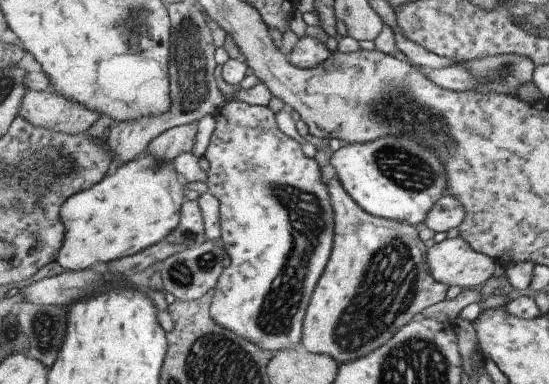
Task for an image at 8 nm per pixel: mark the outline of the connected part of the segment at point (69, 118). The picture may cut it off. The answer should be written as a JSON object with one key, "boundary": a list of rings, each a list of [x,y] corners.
{"boundary":[[[55,90],[27,91],[19,115],[34,127],[68,135],[86,132],[101,116],[86,106],[74,103]]]}

